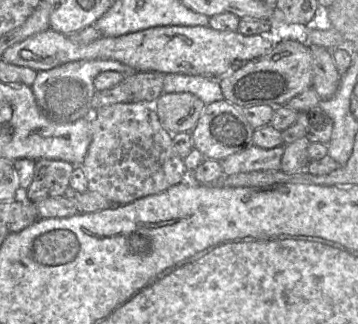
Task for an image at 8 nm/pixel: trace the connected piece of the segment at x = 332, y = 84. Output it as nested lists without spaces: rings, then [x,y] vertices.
[[[310,45],[313,57],[312,88],[320,100],[328,100],[337,92],[341,74],[332,58],[332,50],[317,45]]]

